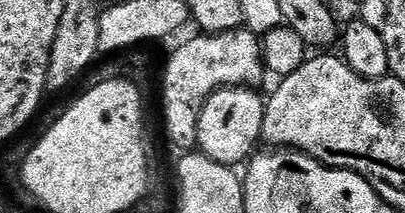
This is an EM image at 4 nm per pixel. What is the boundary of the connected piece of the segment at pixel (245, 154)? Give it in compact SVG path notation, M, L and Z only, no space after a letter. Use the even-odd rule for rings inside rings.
M250 86L221 88L207 98L198 119L197 151L212 158L212 162L231 166L245 165L255 155L262 140L266 100L254 92Z

